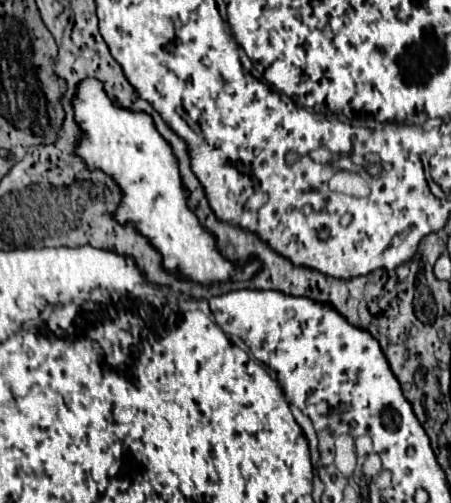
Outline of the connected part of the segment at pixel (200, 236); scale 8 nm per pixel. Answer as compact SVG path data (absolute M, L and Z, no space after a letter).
M87 78L79 84L73 108L75 120L85 132L77 154L89 168L99 168L115 178L123 190L117 220L133 222L145 236L149 236L153 246L163 252L165 268L181 272L185 278L201 284L225 282L227 278L245 280L259 270L257 260L237 270L231 262L221 258L213 234L201 228L195 214L187 208L187 192L181 188L177 158L155 130L151 116L113 106L111 98L103 92L101 82L95 78Z

